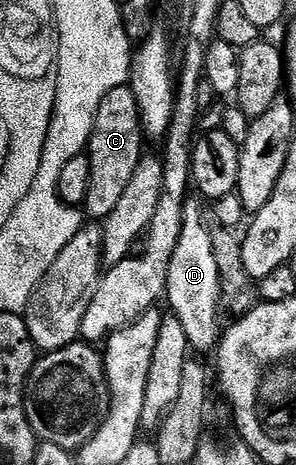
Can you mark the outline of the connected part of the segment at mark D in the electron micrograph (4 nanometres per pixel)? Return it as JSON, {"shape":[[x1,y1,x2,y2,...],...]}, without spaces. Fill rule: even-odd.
{"shape":[[191,198,183,205,181,238,177,242,177,250,173,250,173,258,169,262,165,293,165,300,171,303,170,315,181,324,185,338,188,339,190,347,196,353,207,352,210,348,212,351,221,339,217,261,214,258,210,232,205,219,203,220,202,214,199,213,198,203,200,204,198,199]]}

